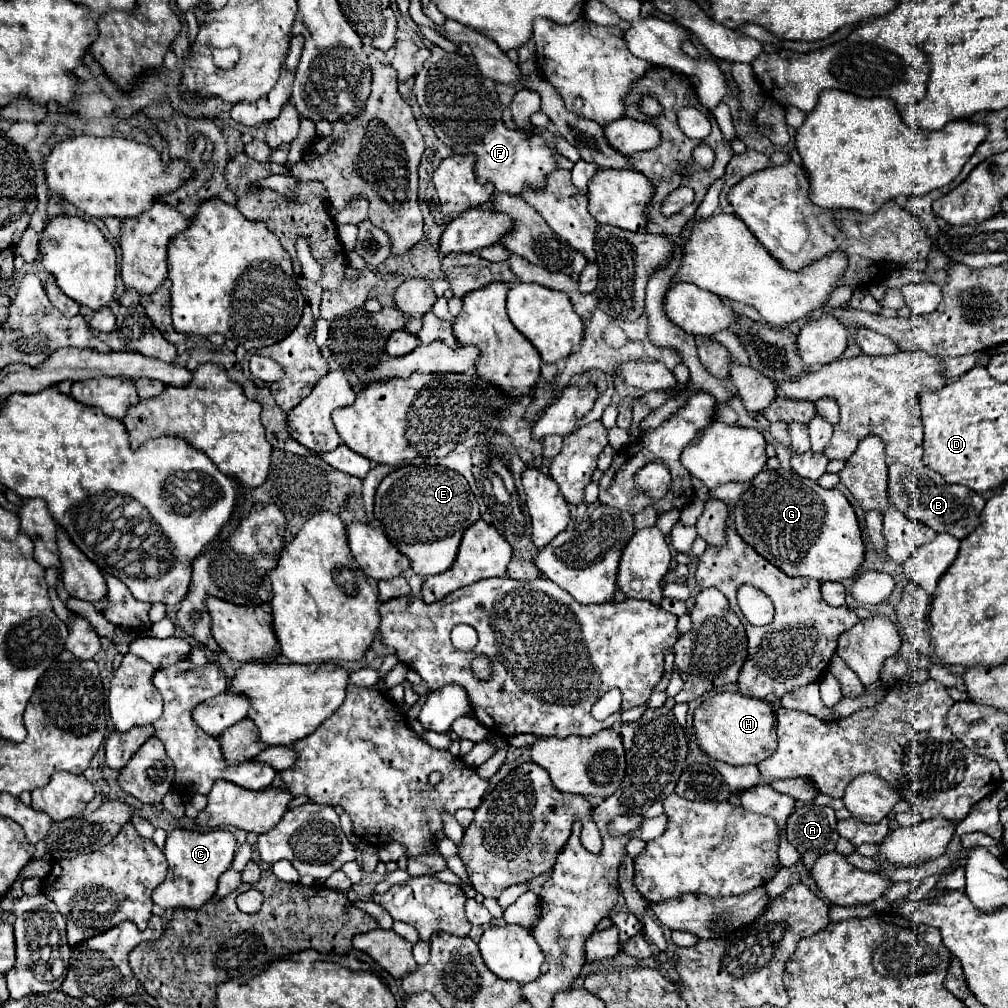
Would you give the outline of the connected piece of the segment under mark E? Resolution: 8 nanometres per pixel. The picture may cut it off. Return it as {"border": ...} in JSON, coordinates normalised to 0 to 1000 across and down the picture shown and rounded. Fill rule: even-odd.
{"border":[[[400,462],[378,476],[372,490],[372,514],[386,538],[406,554],[408,565],[430,571],[449,560],[461,524],[475,516],[475,502],[455,468],[439,462]]]}

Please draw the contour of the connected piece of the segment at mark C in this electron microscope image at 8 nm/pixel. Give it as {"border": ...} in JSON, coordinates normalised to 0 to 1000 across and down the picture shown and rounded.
{"border":[[[174,821],[164,835],[162,847],[168,855],[166,871],[152,883],[152,895],[164,903],[172,901],[197,901],[215,883],[217,869],[229,859],[233,849],[233,829],[227,823],[195,825],[186,821]]]}

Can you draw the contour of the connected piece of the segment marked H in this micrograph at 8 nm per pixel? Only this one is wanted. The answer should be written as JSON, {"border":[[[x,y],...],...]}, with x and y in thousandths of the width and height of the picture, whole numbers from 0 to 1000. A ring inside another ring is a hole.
{"border":[[[715,687],[691,700],[688,708],[688,724],[699,748],[727,760],[753,758],[771,742],[767,700],[761,694],[743,692],[735,687]]]}

